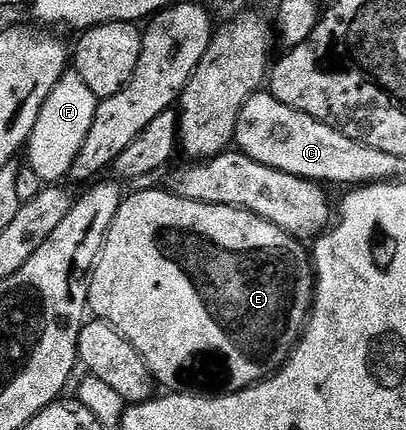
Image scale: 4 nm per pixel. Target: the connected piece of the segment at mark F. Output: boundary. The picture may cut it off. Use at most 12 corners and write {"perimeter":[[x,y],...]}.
{"perimeter":[[73,72],[50,90],[26,145],[41,183],[69,175],[99,101]]}

